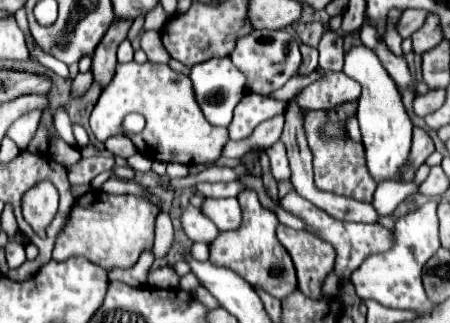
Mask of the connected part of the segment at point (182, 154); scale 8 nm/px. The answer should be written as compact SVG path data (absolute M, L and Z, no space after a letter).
M120 63L110 85L102 91L92 115L90 129L98 141L106 141L112 135L118 135L118 125L128 113L140 113L146 119L142 133L132 135L136 149L152 159L164 163L182 163L182 165L210 165L214 163L222 147L228 141L228 131L224 127L214 127L206 121L204 113L196 105L192 93L192 83L186 75L172 71L168 65L156 63Z

